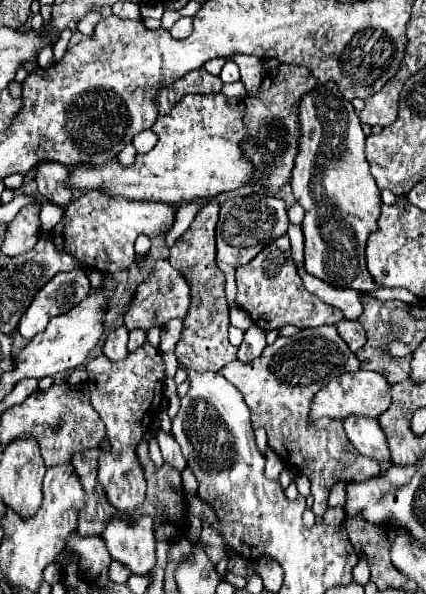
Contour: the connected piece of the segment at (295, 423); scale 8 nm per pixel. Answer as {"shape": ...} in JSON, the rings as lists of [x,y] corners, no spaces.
{"shape":[[[335,326],[305,328],[291,338],[279,336],[275,344],[267,346],[253,362],[231,362],[221,368],[221,376],[243,394],[251,410],[251,426],[263,426],[271,440],[271,448],[287,462],[287,466],[293,466],[311,480],[311,494],[315,498],[313,512],[319,518],[327,510],[327,496],[335,482],[365,482],[379,474],[379,462],[361,456],[349,440],[345,440],[341,420],[321,418],[309,422],[311,400],[321,386],[345,372],[357,370],[359,360],[337,334]]]}

